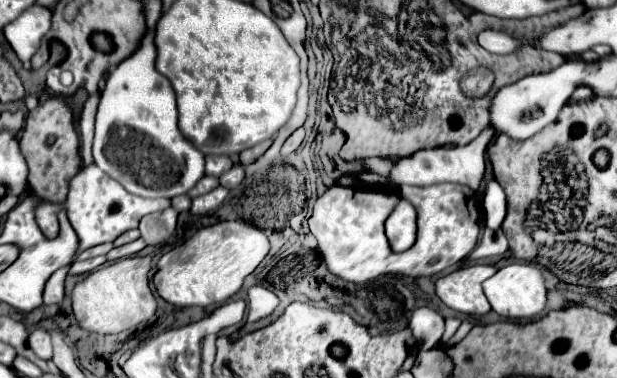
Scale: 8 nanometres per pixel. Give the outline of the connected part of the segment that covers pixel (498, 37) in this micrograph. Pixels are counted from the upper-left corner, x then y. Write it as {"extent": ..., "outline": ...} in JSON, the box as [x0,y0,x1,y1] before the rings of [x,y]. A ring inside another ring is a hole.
{"extent":[479,31,521,55],"outline":[[[481,31],[479,33],[479,45],[485,47],[487,51],[491,53],[499,53],[499,55],[507,55],[507,53],[513,53],[521,47],[521,41],[503,33],[503,31]]]}

